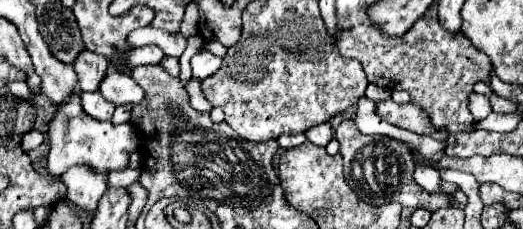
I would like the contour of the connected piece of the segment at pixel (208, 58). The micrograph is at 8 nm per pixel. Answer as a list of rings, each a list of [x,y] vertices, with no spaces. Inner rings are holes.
[[[202,51],[192,57],[194,77],[210,77],[220,69],[220,65],[222,65],[222,57],[212,55],[210,51]]]

